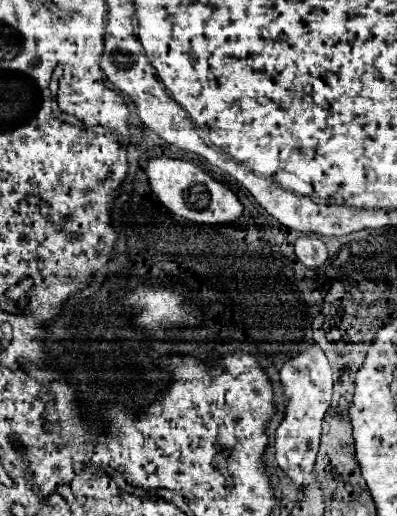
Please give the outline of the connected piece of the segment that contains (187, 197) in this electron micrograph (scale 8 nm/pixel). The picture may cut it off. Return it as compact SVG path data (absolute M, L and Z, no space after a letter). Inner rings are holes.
M154 157L148 161L148 179L152 191L158 195L158 199L168 207L172 213L190 219L194 223L230 223L242 215L242 203L238 197L224 187L222 183L214 181L208 173L204 173L200 167L180 161L180 159L168 159L168 157Z

